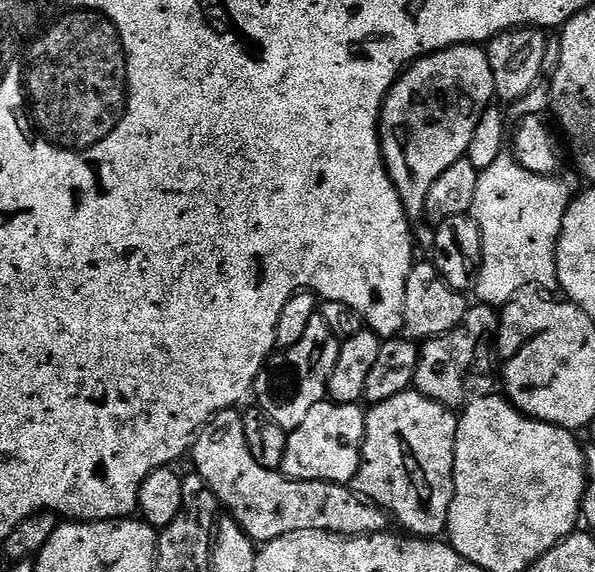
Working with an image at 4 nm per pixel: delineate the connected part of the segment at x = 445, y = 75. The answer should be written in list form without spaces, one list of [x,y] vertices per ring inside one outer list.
[[[481,44],[454,45],[450,49],[441,49],[438,53],[419,57],[394,82],[382,105],[378,135],[382,156],[391,178],[396,179],[398,194],[402,206],[406,208],[407,217],[417,219],[425,214],[426,196],[428,191],[432,191],[432,183],[436,183],[436,179],[440,179],[448,167],[465,158],[468,143],[472,143],[472,135],[476,132],[476,123],[480,123],[494,100],[492,67]]]

